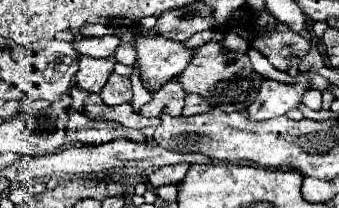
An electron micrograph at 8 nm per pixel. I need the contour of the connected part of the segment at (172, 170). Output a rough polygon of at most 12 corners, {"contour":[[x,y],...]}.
{"contour":[[186,163],[164,165],[150,173],[150,187],[180,183],[188,167]]}

